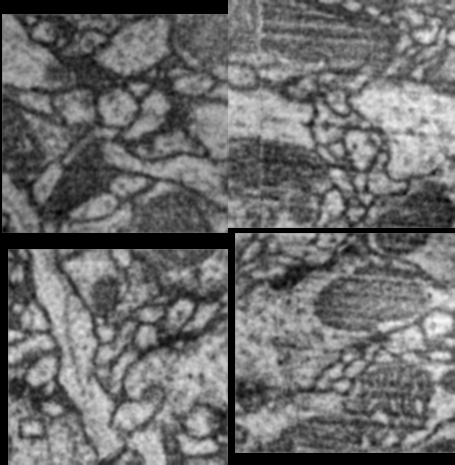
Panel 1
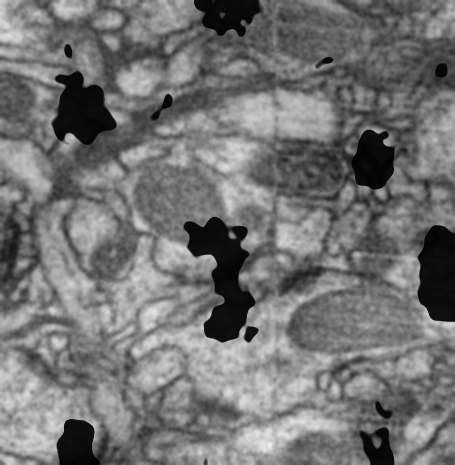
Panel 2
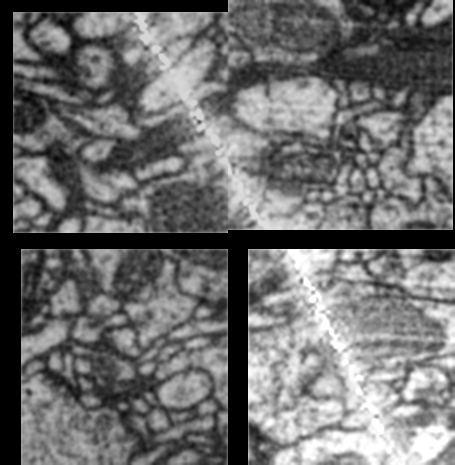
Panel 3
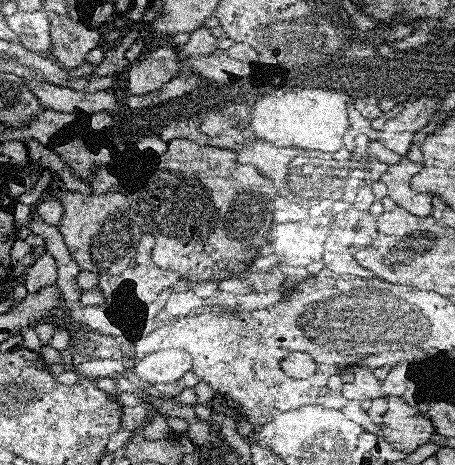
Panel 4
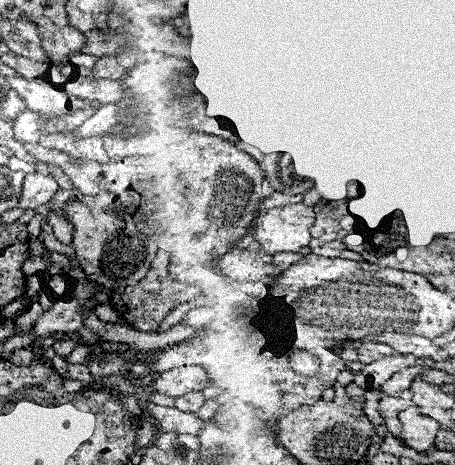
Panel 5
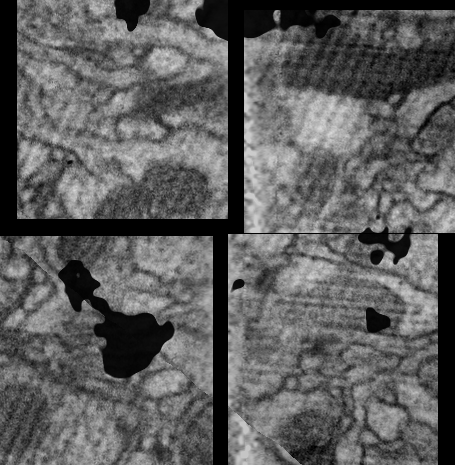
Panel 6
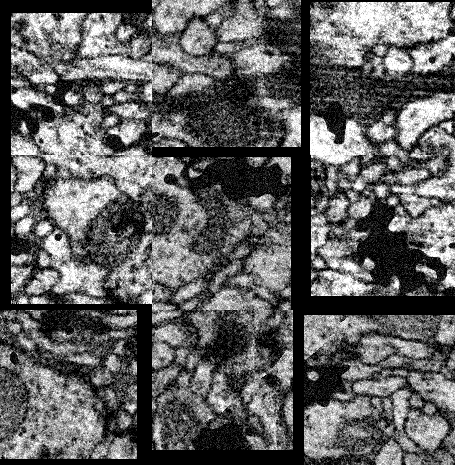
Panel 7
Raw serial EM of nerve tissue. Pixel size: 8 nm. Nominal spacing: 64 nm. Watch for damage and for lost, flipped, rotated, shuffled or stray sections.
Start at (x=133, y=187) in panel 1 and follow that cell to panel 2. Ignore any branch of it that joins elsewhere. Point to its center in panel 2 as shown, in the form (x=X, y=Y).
(x=144, y=152)

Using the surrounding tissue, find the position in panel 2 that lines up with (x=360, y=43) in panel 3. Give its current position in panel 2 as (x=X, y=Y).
(x=366, y=53)

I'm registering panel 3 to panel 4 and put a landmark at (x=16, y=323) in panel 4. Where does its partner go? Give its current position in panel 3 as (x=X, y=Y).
(x=40, y=346)

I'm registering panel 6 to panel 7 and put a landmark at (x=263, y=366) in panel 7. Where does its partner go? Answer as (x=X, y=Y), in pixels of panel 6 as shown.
(x=252, y=354)

